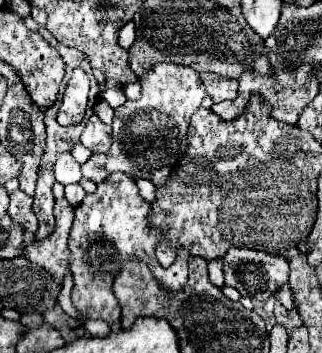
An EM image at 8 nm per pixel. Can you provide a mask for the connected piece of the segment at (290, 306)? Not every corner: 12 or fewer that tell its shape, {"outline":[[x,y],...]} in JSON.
{"outline":[[290,286],[280,288],[276,298],[286,310],[296,310]]}

